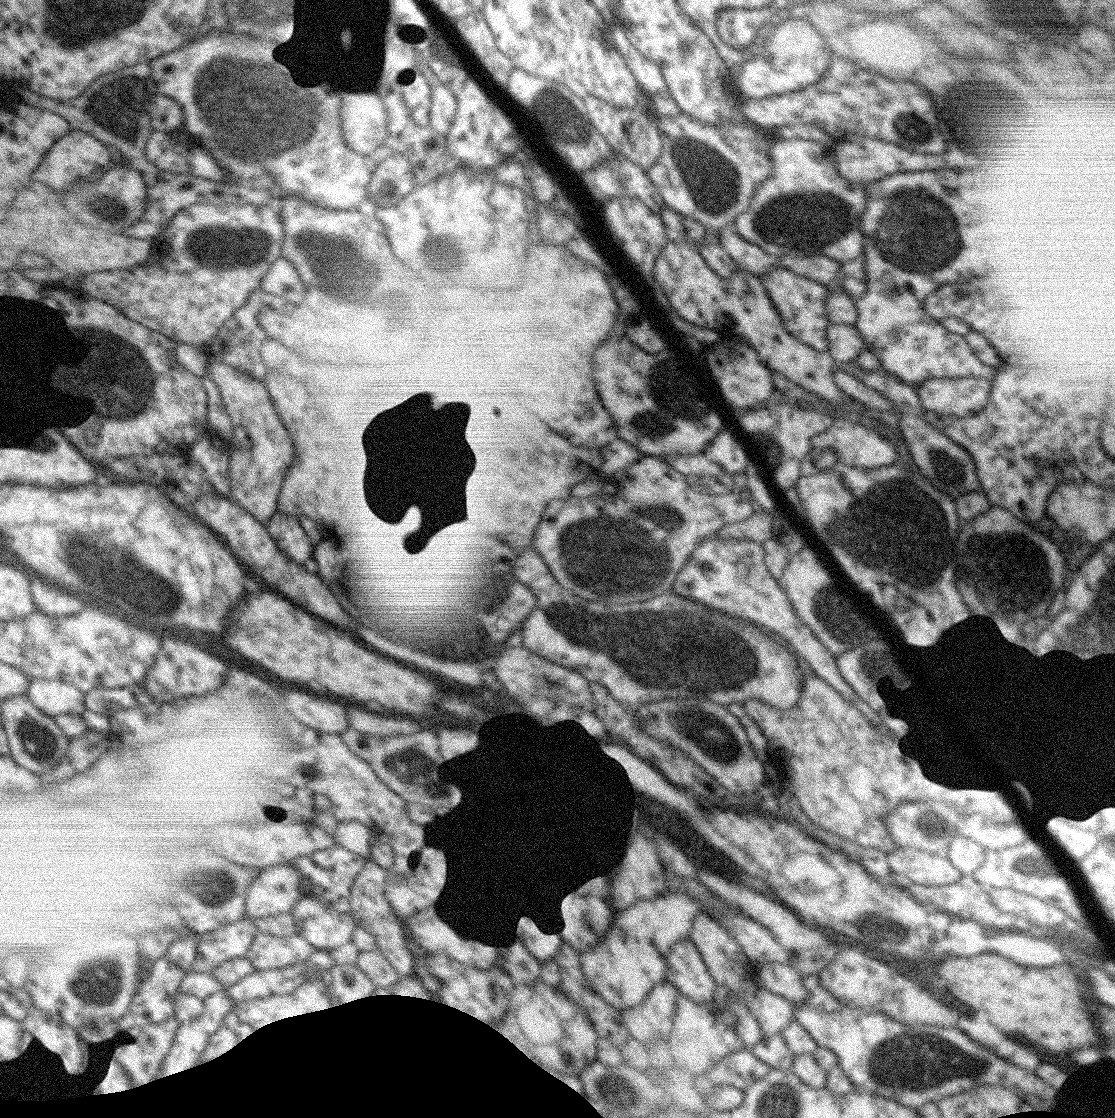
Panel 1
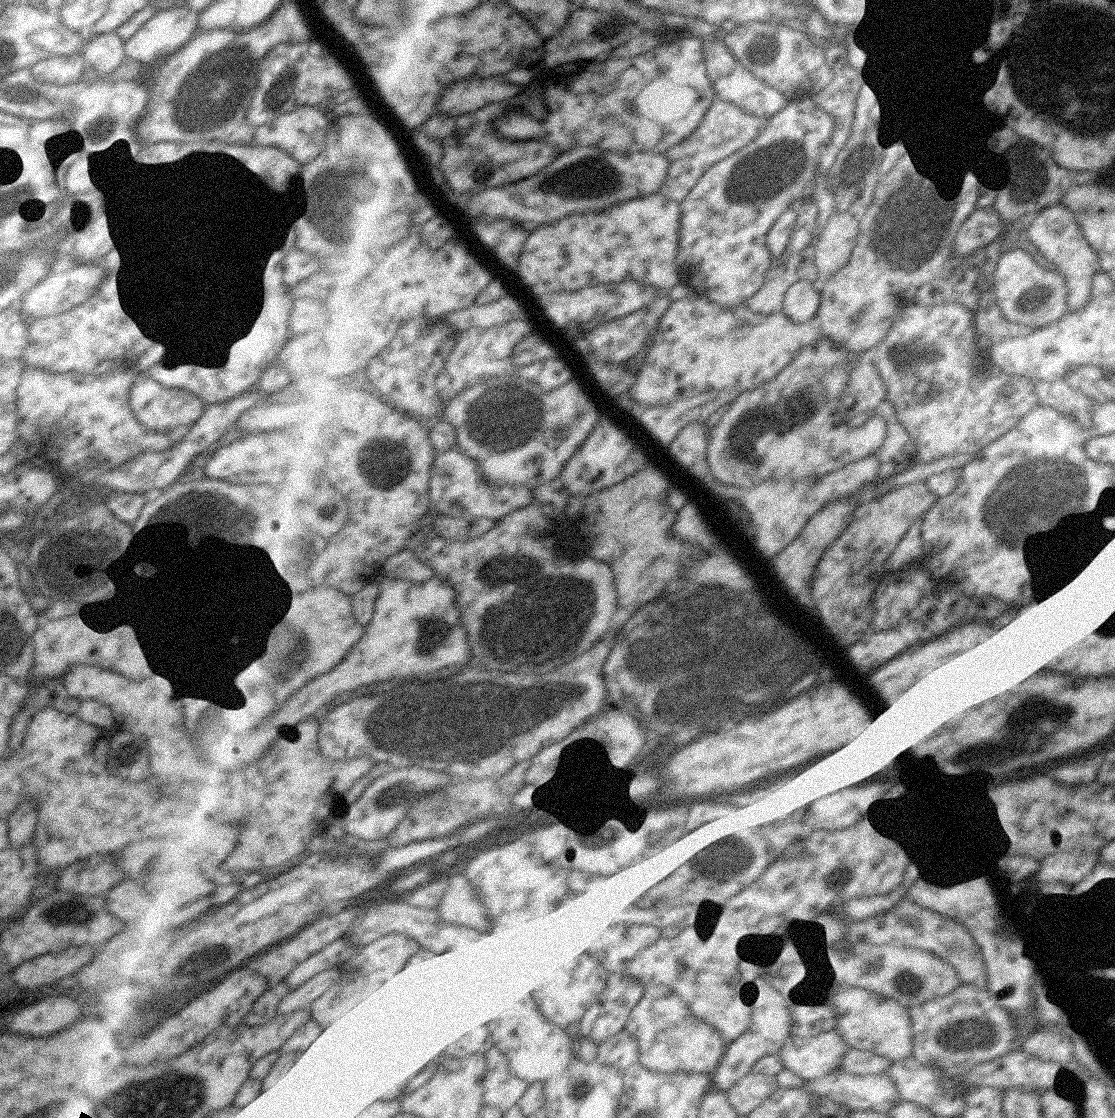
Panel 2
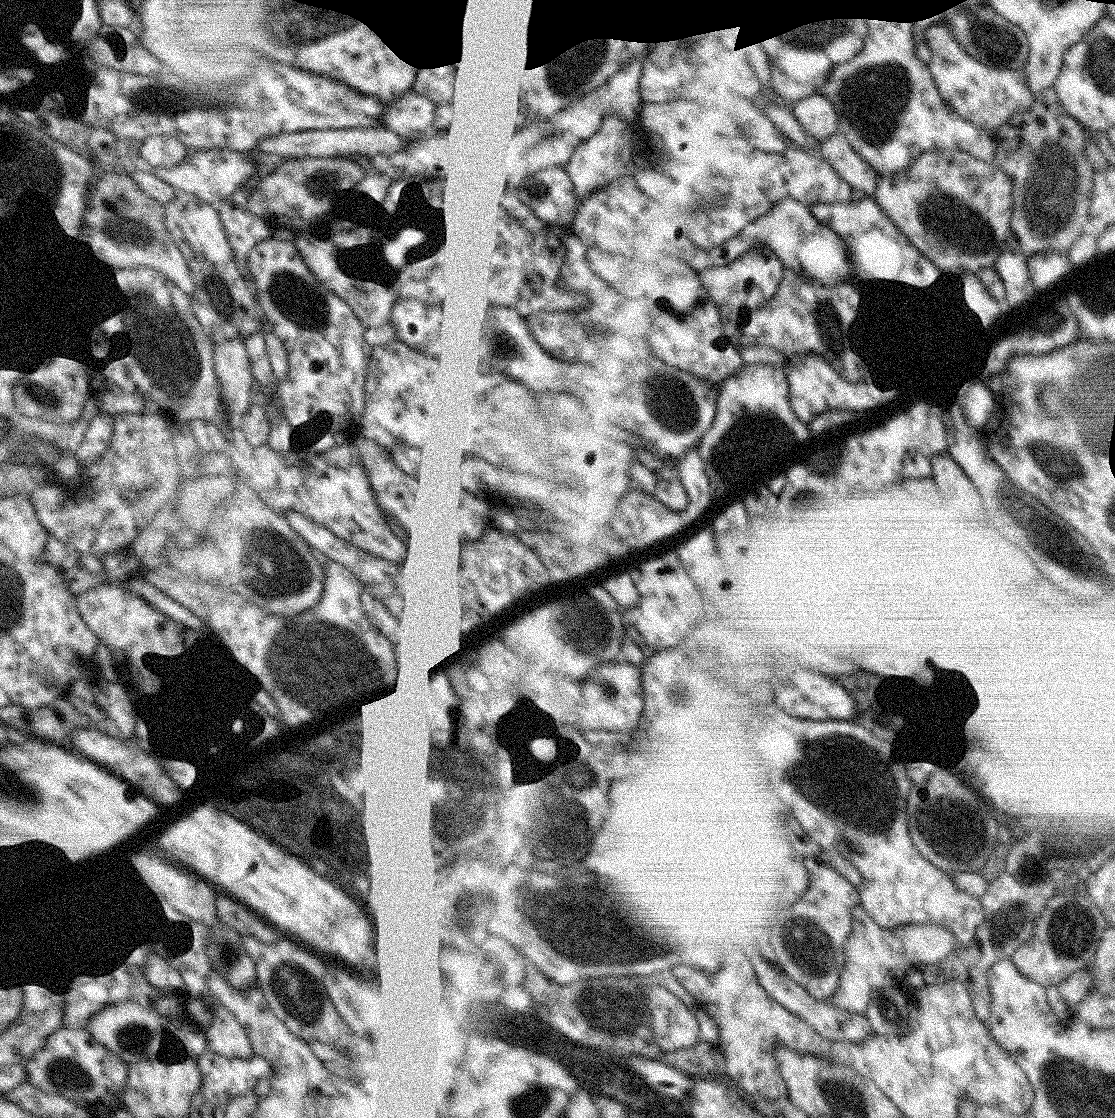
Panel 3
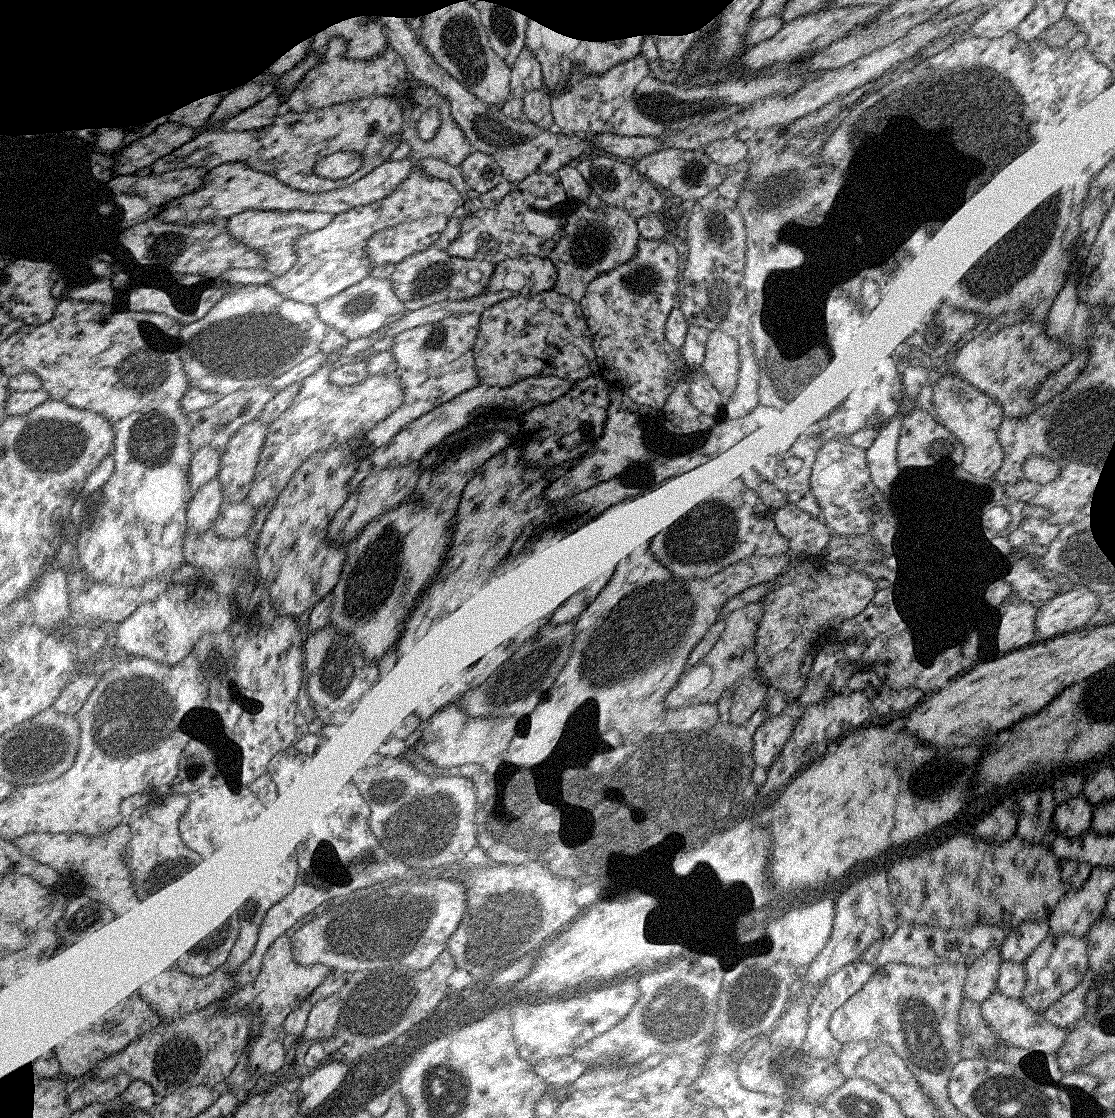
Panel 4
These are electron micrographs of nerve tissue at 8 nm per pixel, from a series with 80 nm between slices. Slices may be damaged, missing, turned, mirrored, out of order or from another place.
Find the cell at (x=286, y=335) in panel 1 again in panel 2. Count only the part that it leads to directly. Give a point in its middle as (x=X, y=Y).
(x=788, y=427)

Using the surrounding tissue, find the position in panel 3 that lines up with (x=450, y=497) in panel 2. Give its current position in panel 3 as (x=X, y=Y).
(x=626, y=714)

